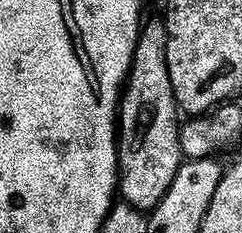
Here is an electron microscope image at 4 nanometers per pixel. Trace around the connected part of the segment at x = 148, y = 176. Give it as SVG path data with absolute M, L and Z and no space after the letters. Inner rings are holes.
M159 16L140 26L140 37L134 47L128 77L118 102L116 123L116 171L118 193L127 205L141 211L150 211L174 183L182 163L180 151L181 114L172 94L170 75L166 67L164 41L168 33Z

